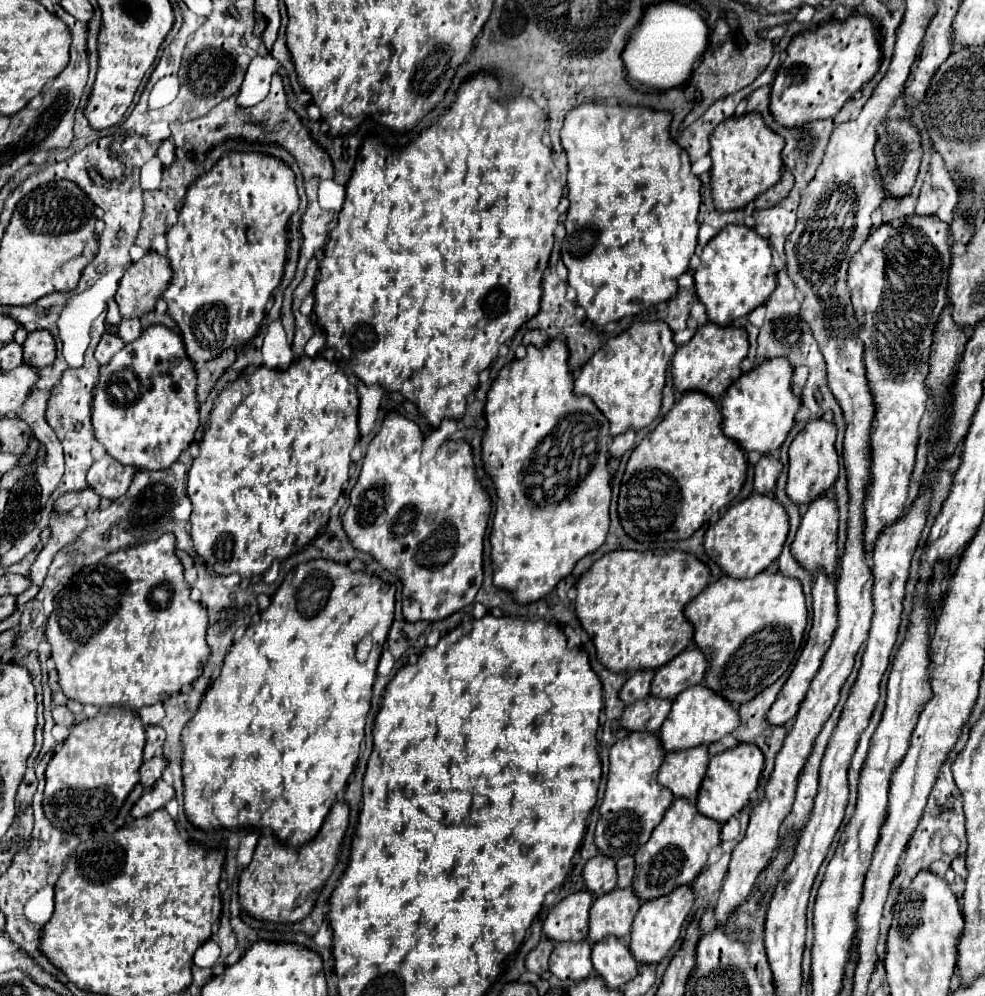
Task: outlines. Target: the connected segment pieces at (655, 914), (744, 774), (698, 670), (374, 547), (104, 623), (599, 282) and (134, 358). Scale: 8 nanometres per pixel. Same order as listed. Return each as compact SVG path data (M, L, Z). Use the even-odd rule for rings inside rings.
M682 886L676 888L674 892L670 892L668 896L662 896L658 900L648 900L640 906L634 924L632 924L632 932L630 932L630 944L628 950L634 956L636 962L640 964L658 964L674 946L674 942L680 936L682 924L686 920L686 916L690 914L690 908L694 904L694 892L690 886Z
M738 744L730 750L724 750L722 754L712 756L698 792L698 802L696 802L698 812L720 824L738 814L748 804L750 794L758 788L762 766L764 766L764 756L760 748L754 744Z
M686 648L654 672L650 696L674 700L684 688L696 686L704 680L706 666L706 656L698 648Z
M396 412L386 414L378 436L368 446L360 478L350 492L350 506L342 518L352 548L368 552L384 570L400 578L406 622L442 620L474 602L482 584L482 542L490 514L490 498L476 480L470 444L448 440L432 462L422 464L422 440L424 434L414 422Z
M166 532L154 542L118 550L74 574L56 594L54 610L46 624L46 640L52 646L50 654L56 662L58 684L68 700L100 708L122 706L136 712L144 706L164 702L202 674L202 666L210 656L206 644L208 614L198 602L190 600L190 586L174 554L174 544L174 534Z
M584 102L582 106L574 108L562 126L560 138L562 148L566 152L568 160L568 200L570 208L566 212L566 238L562 242L562 260L568 268L568 286L576 290L576 302L584 308L586 318L594 326L604 326L608 322L618 322L622 316L634 316L644 308L656 306L660 302L670 300L674 292L678 292L678 276L688 272L690 258L696 250L696 234L698 234L698 208L700 208L700 180L690 172L690 158L684 148L680 148L668 132L670 126L670 114L668 112L656 112L650 108L630 108L630 106L608 106L600 102Z
M160 324L146 328L138 340L126 344L110 360L110 364L100 368L100 380L92 404L94 436L112 458L116 458L124 466L134 466L138 470L170 468L170 464L174 464L178 456L192 444L194 432L198 428L196 370L186 356L182 336ZM114 384L120 388L120 394L114 392Z

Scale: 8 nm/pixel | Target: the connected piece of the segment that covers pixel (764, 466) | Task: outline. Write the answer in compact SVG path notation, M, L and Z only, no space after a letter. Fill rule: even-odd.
M762 456L754 468L754 490L758 494L770 496L776 486L780 470L782 470L780 460L774 460L772 456Z

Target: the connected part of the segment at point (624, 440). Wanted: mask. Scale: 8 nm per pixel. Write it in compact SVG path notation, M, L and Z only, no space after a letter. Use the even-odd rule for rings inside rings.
M628 430L628 432L624 432L622 436L616 436L616 438L612 440L612 446L610 446L610 456L622 458L622 454L632 448L634 438L636 438L636 432L634 432L634 430Z

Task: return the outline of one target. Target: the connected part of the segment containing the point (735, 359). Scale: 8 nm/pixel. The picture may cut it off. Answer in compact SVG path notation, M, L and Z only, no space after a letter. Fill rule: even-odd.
M712 322L698 328L694 338L680 346L672 358L672 380L678 392L702 392L714 402L720 402L728 386L742 374L740 362L748 354L748 336L744 328L722 328Z

